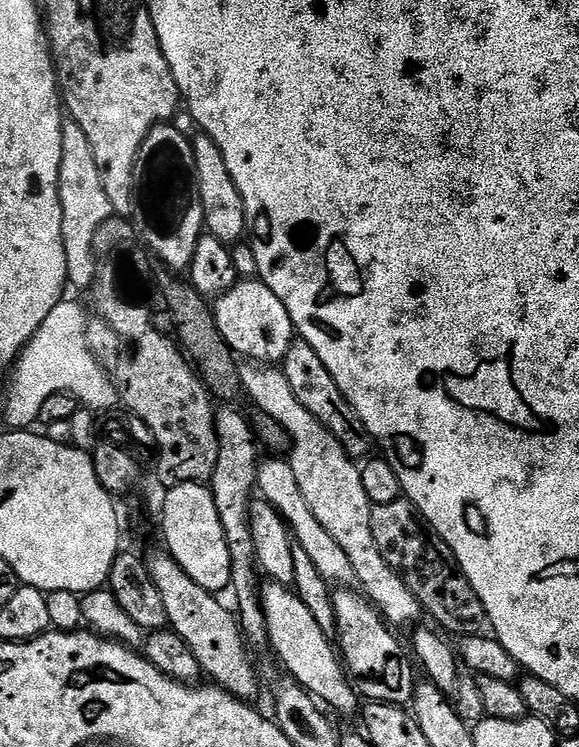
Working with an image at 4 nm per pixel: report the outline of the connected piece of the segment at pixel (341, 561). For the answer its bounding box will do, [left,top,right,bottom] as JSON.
[256,458,356,586]

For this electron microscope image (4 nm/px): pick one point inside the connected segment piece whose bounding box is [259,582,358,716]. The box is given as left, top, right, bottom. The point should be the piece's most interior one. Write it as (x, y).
(312, 661)

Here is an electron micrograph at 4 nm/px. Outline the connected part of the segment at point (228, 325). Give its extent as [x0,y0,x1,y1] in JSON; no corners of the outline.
[215,278,294,366]

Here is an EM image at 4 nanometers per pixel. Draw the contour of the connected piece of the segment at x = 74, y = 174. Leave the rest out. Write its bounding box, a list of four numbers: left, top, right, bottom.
[60,122,113,289]

